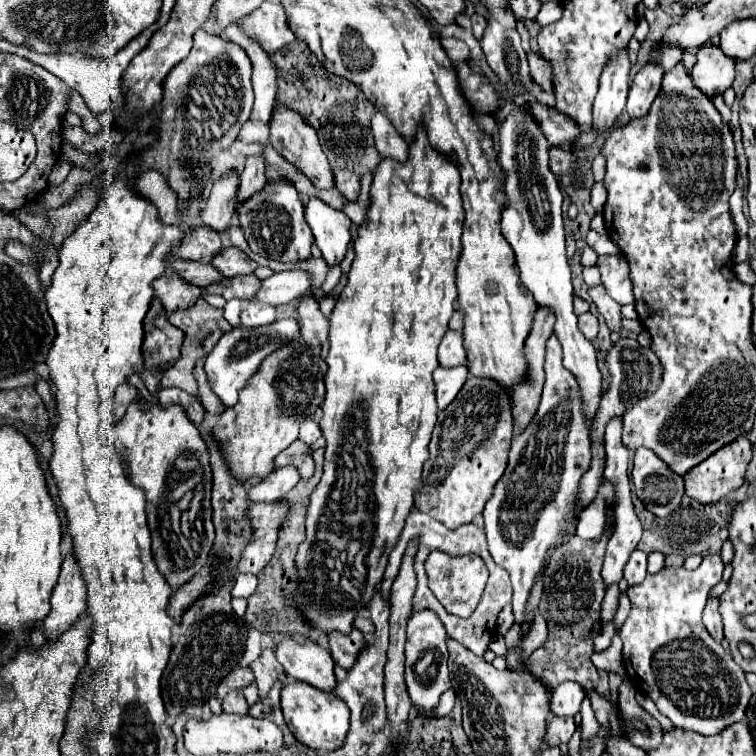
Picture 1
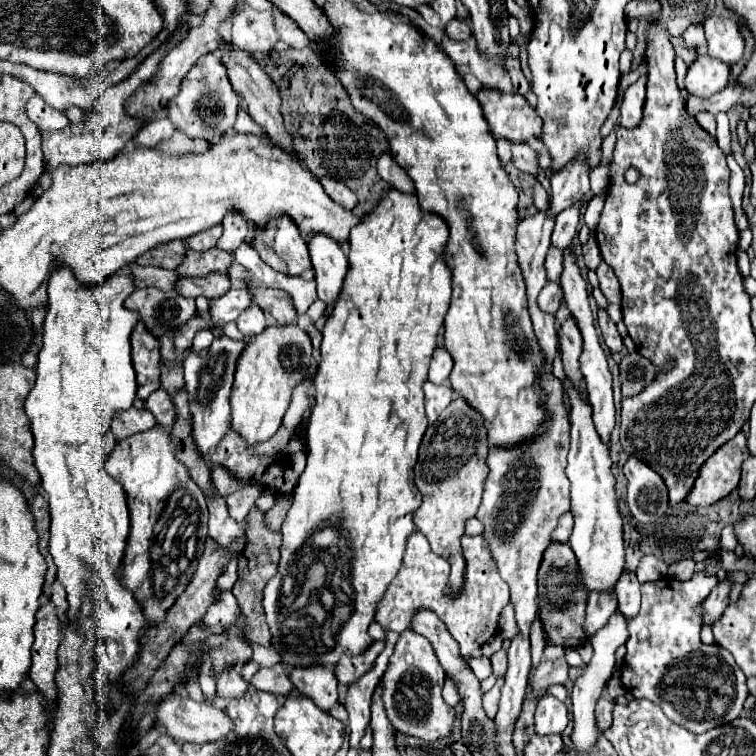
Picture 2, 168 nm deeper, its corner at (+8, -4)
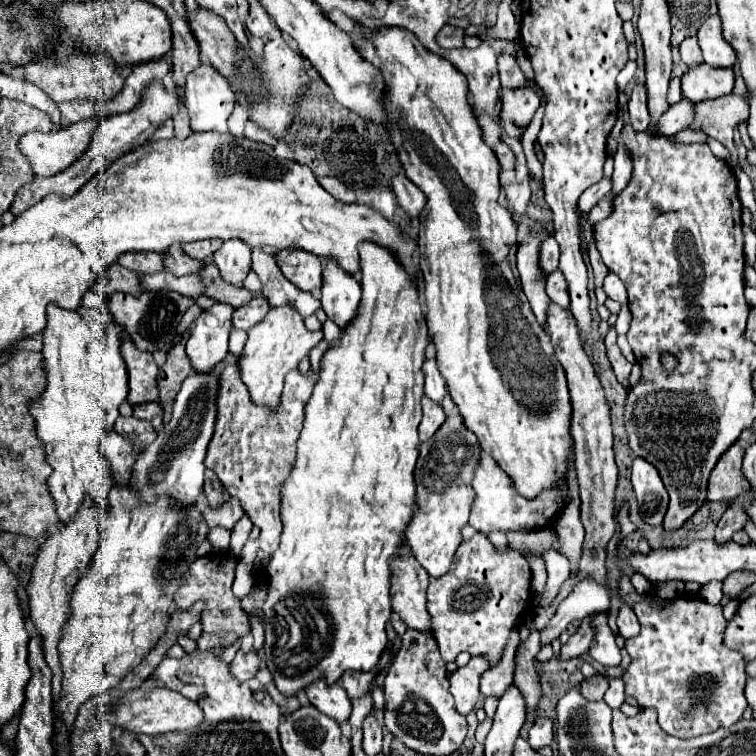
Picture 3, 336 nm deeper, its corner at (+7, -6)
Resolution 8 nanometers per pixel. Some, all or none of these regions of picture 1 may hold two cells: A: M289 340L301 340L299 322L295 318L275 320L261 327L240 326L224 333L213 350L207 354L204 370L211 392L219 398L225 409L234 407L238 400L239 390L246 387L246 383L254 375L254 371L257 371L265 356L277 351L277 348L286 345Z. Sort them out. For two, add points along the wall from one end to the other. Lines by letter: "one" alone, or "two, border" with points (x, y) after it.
A: one

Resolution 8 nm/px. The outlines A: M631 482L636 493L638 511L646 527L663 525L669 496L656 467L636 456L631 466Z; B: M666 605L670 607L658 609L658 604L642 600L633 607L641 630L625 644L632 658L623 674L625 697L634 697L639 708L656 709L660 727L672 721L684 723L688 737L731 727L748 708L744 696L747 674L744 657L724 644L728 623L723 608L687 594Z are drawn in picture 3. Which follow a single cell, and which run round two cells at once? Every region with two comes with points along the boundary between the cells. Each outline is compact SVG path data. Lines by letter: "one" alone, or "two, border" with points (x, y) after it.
A: one
B: one

